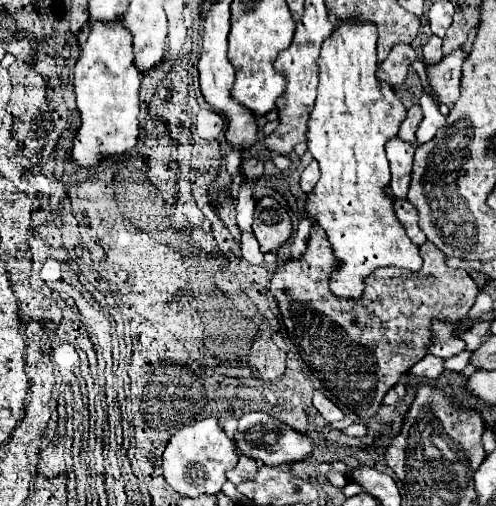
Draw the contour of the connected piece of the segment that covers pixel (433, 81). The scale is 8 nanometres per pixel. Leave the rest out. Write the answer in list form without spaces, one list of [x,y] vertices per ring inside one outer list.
[[[456,50],[450,56],[442,58],[438,64],[428,66],[426,74],[428,74],[428,84],[430,90],[428,96],[434,98],[436,102],[444,102],[444,104],[454,104],[458,100],[460,94],[460,78],[462,78],[462,62],[466,58],[466,52]]]

